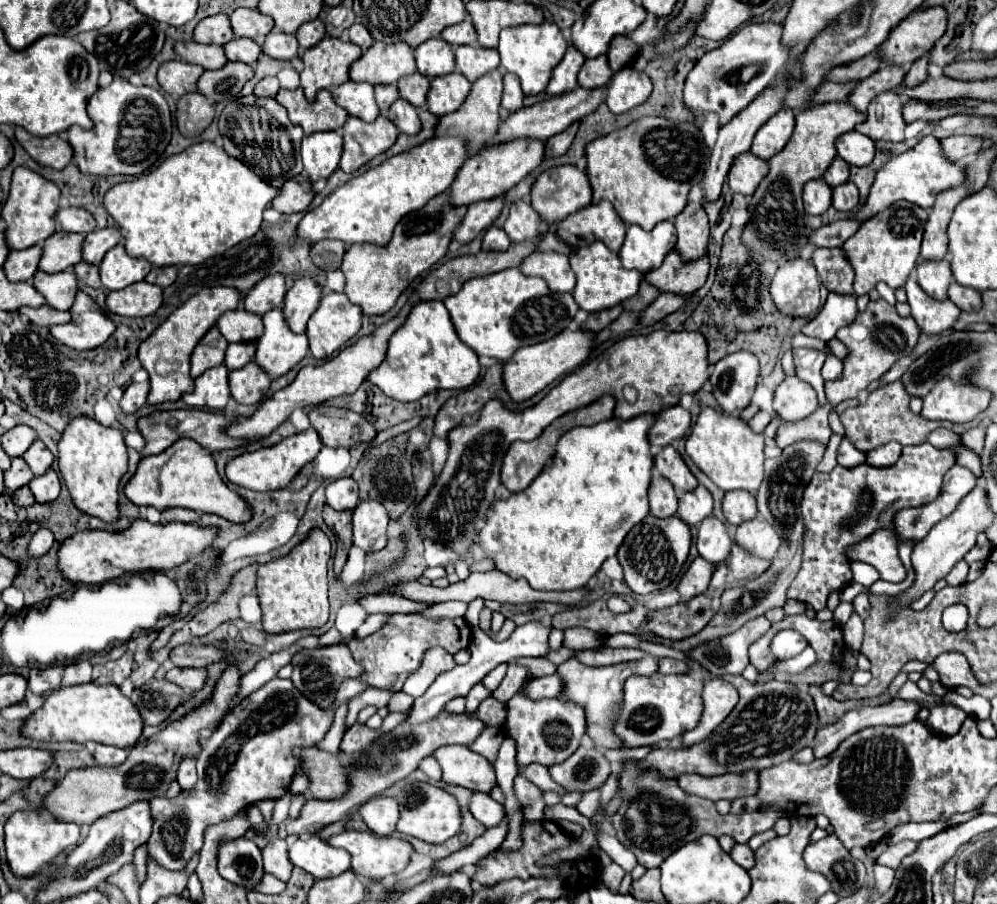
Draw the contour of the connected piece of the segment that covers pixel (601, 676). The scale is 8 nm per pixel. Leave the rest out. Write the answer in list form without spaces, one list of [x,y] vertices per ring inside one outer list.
[[[645,655],[639,661],[633,663],[621,663],[621,665],[609,665],[609,667],[587,667],[579,659],[569,659],[563,665],[559,665],[557,673],[565,681],[563,697],[583,705],[587,715],[587,733],[593,739],[597,747],[609,747],[609,749],[621,749],[621,741],[613,735],[613,719],[617,719],[617,707],[621,705],[623,697],[623,683],[631,675],[653,675],[659,669],[659,659]]]

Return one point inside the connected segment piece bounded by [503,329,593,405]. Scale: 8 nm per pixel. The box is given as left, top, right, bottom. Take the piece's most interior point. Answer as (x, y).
(530, 370)

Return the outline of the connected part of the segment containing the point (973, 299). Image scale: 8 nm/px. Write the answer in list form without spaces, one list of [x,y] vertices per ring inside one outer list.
[[[953,281],[949,285],[949,299],[961,311],[979,311],[981,309],[981,293],[973,291],[969,287],[961,287],[957,281]]]

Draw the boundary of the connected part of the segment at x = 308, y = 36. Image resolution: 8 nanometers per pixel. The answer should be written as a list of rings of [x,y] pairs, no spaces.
[[[315,19],[315,21],[309,21],[309,23],[303,23],[297,33],[295,33],[301,49],[309,49],[313,45],[317,45],[323,37],[325,37],[325,25],[321,19]]]

